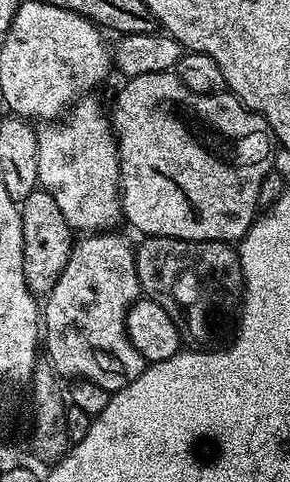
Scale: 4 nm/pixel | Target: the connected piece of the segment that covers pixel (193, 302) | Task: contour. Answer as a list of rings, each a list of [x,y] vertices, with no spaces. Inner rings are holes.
[[[148,235],[144,242],[158,251],[141,256],[141,266],[136,272],[137,286],[142,286],[146,290],[143,292],[158,302],[168,317],[174,319],[179,335],[187,340],[195,339],[198,345],[209,344],[206,342],[225,325],[230,310],[233,307],[235,310],[244,290],[237,250],[229,242],[220,239],[192,241]],[[173,247],[178,252],[170,251]]]

